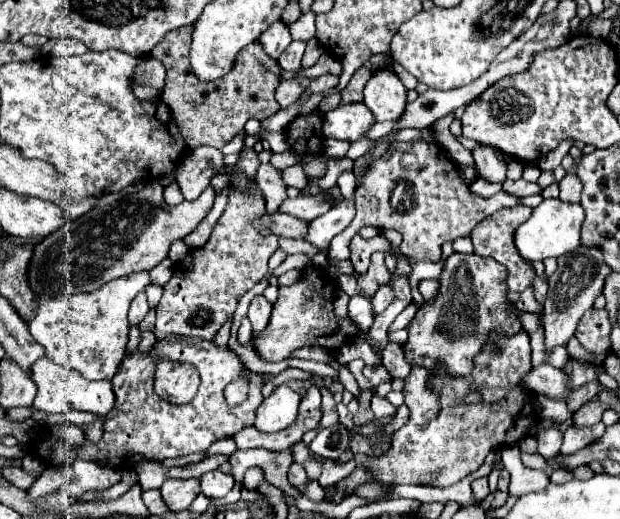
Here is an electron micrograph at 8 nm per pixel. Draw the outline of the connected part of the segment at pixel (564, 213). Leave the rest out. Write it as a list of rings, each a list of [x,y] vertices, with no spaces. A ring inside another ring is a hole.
[[[544,199],[534,207],[528,221],[524,221],[514,233],[514,243],[518,253],[528,261],[544,261],[548,257],[560,257],[580,247],[580,227],[584,211],[576,203],[562,203],[560,199]]]

